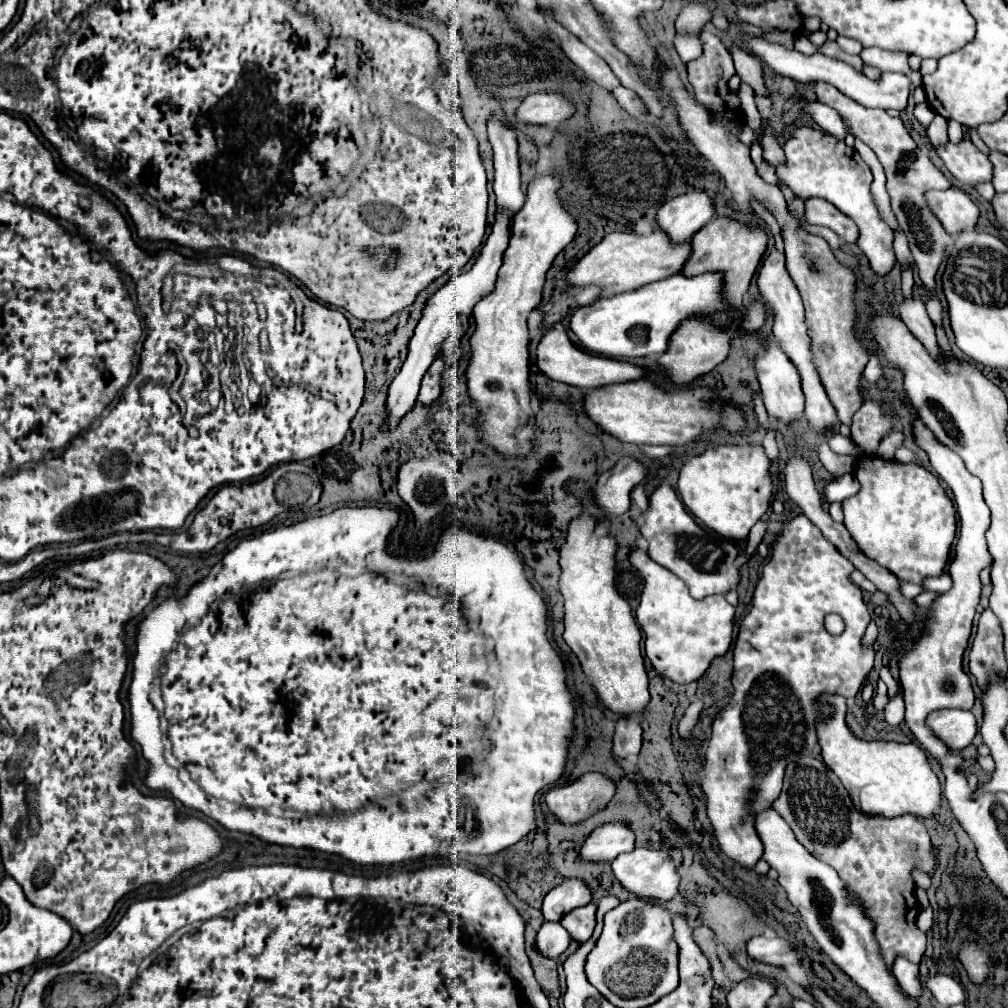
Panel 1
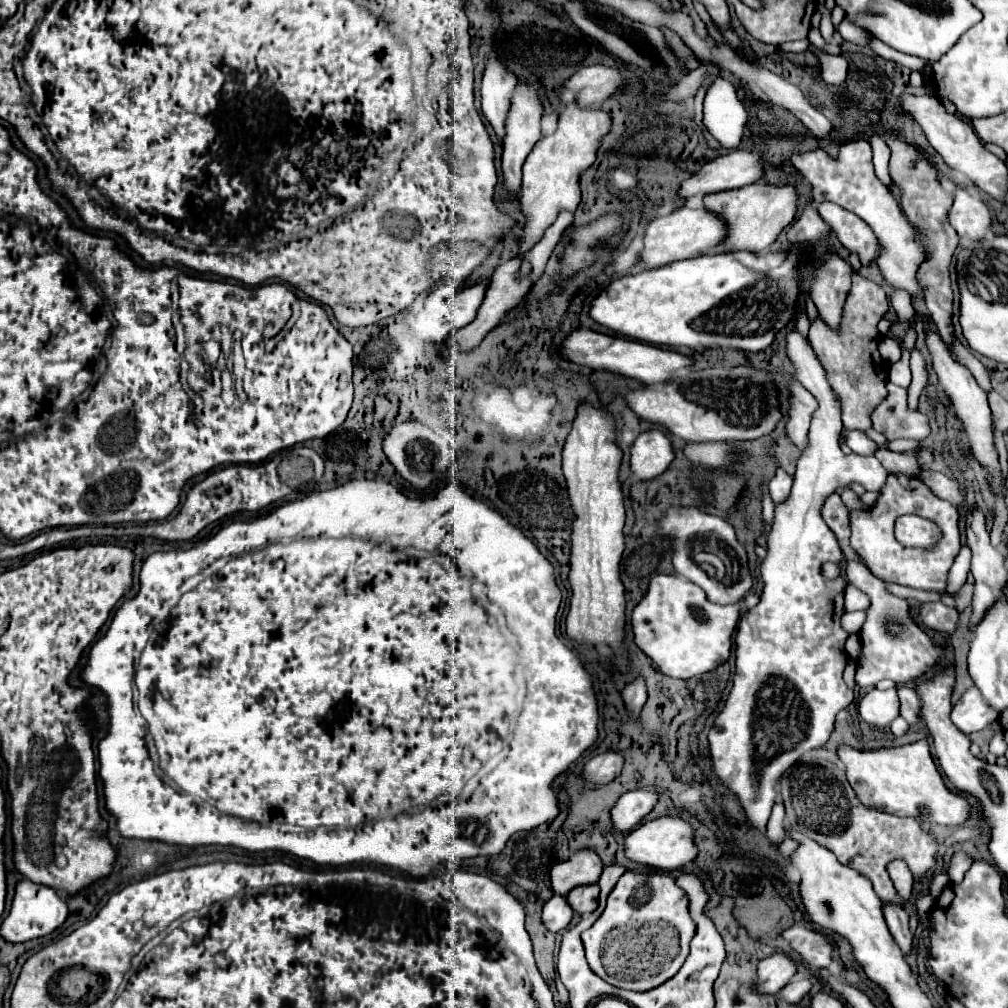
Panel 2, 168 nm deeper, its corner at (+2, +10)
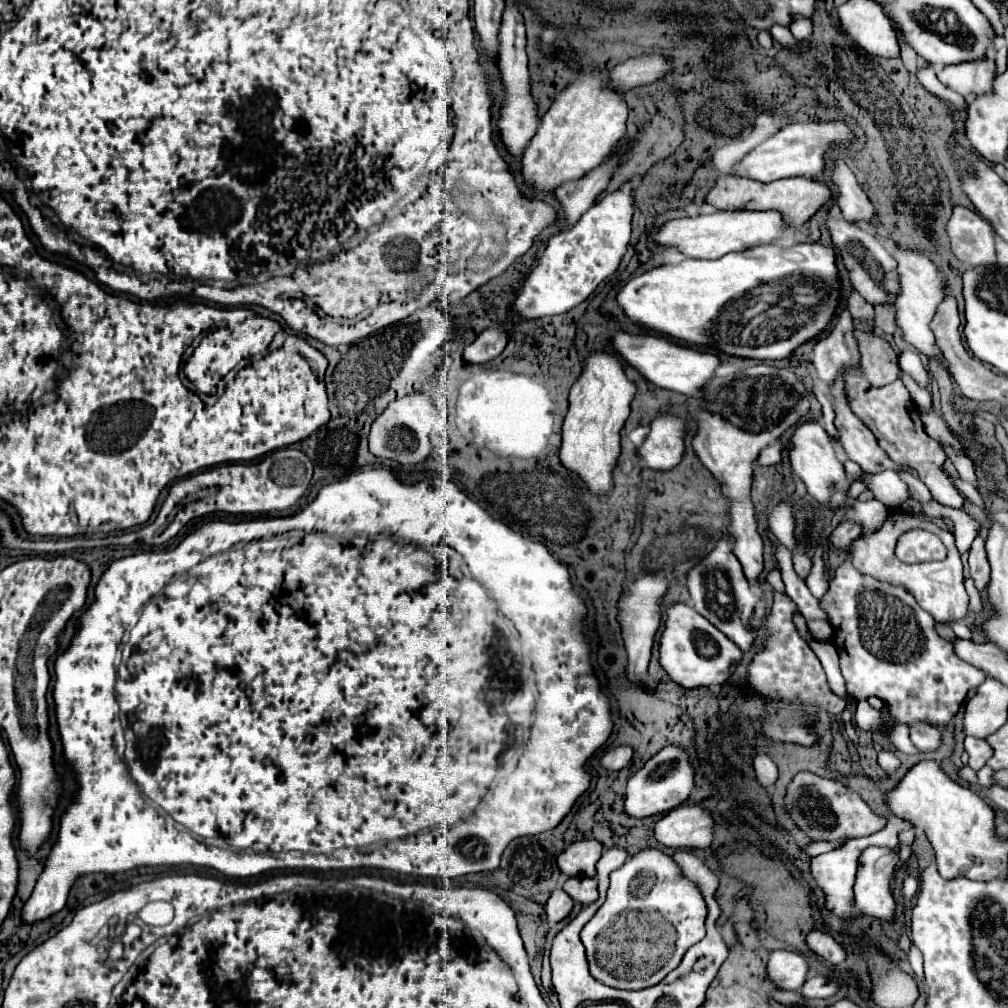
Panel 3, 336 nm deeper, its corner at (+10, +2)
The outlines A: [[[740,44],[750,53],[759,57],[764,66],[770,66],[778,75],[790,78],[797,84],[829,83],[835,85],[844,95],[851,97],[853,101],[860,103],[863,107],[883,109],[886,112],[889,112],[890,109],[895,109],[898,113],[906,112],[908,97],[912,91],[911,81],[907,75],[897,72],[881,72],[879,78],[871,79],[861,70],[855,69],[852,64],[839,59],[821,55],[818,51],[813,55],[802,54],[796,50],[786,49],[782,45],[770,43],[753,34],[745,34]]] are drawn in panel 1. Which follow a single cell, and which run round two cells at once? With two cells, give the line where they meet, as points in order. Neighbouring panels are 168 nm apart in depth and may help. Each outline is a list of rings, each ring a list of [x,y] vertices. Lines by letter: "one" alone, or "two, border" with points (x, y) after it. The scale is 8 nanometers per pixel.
A: one

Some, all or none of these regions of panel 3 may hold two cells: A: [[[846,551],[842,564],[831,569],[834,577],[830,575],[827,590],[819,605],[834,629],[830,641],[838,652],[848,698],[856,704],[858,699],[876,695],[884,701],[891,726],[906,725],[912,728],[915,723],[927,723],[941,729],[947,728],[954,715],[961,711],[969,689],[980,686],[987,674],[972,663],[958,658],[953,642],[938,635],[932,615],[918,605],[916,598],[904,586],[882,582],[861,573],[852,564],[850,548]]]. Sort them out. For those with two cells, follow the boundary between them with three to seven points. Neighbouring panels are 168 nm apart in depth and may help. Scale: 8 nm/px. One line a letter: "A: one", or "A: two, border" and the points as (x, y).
A: one

